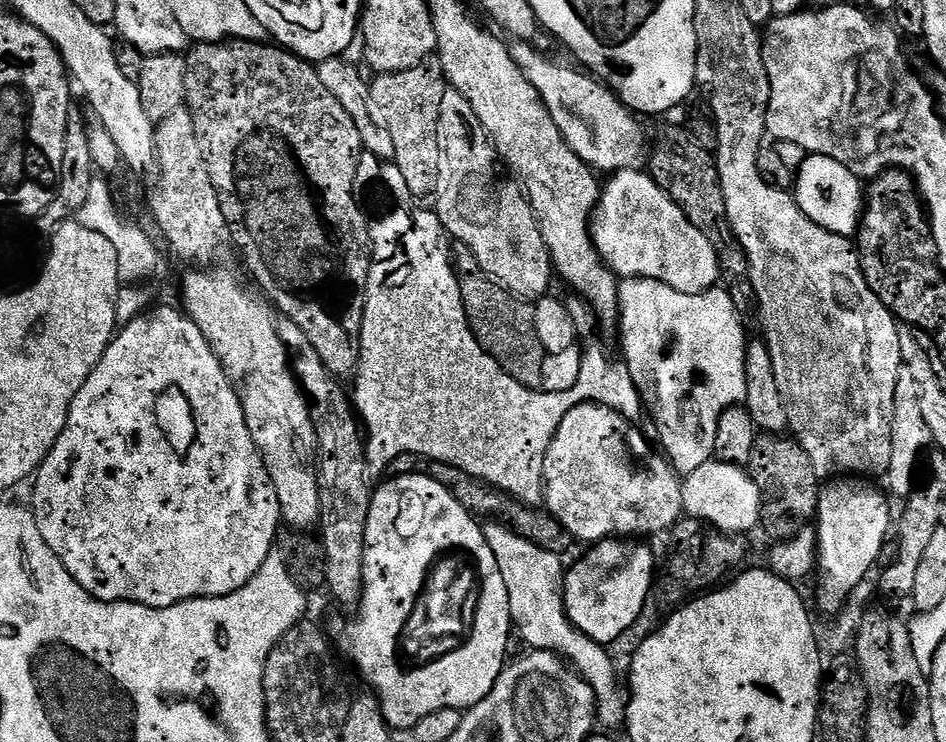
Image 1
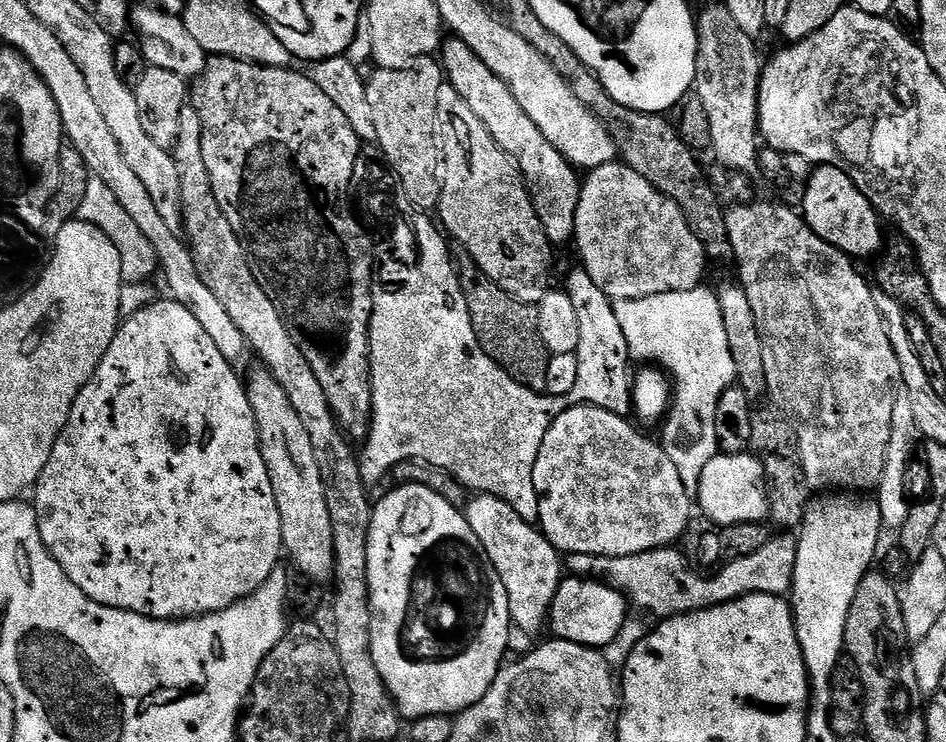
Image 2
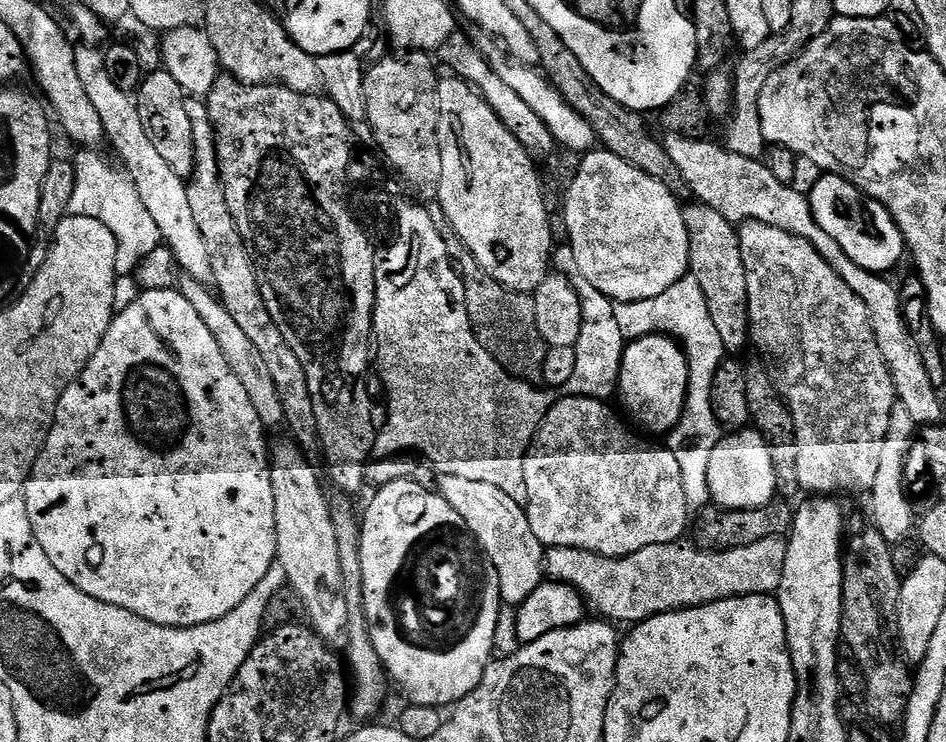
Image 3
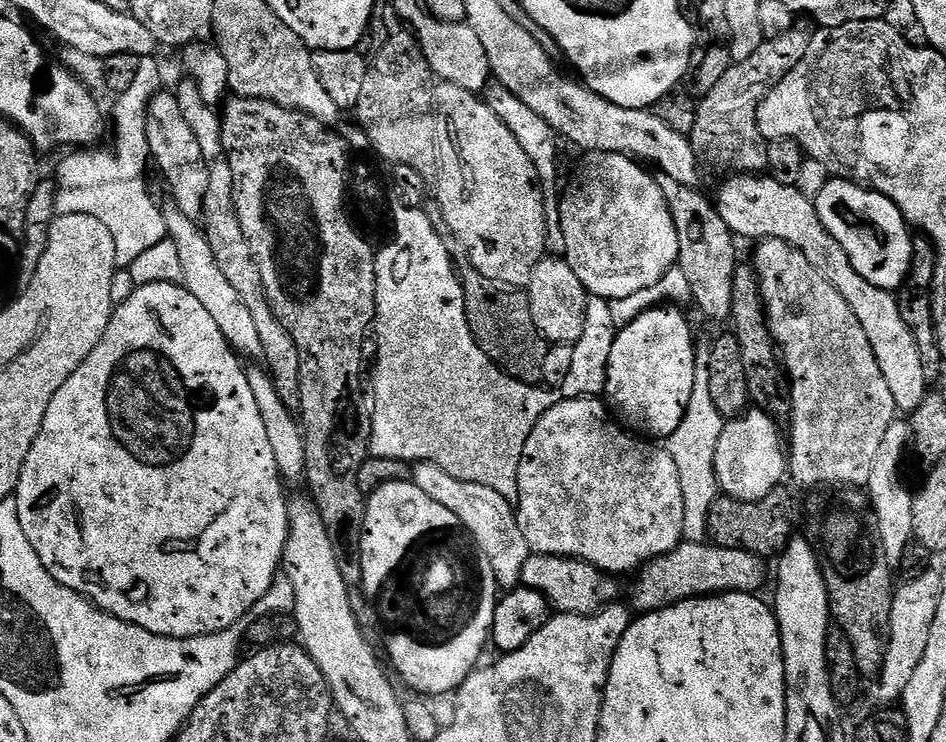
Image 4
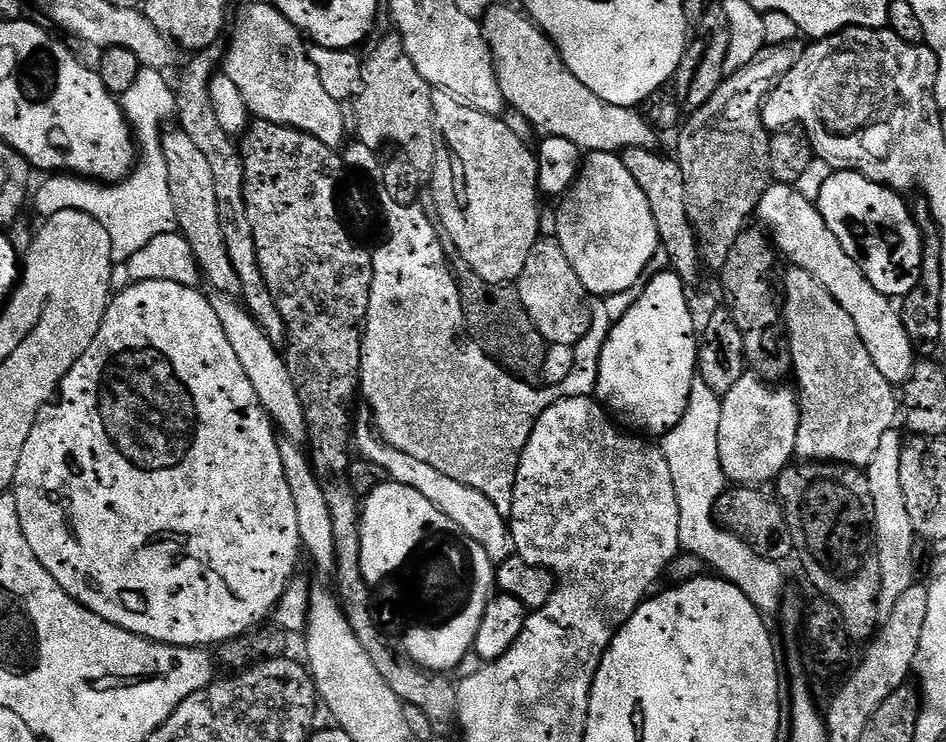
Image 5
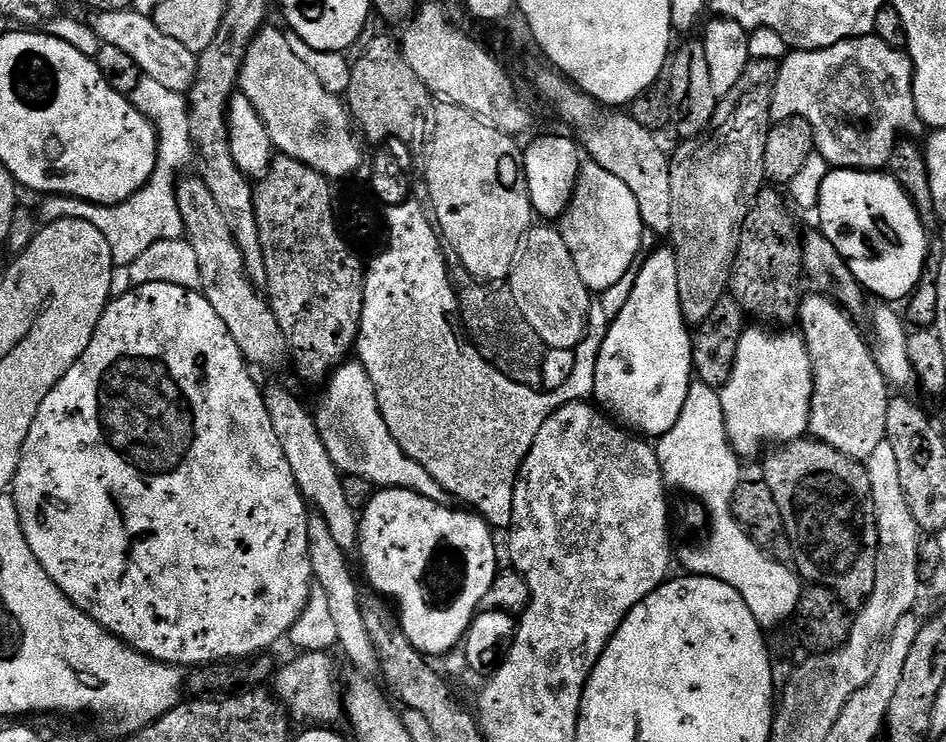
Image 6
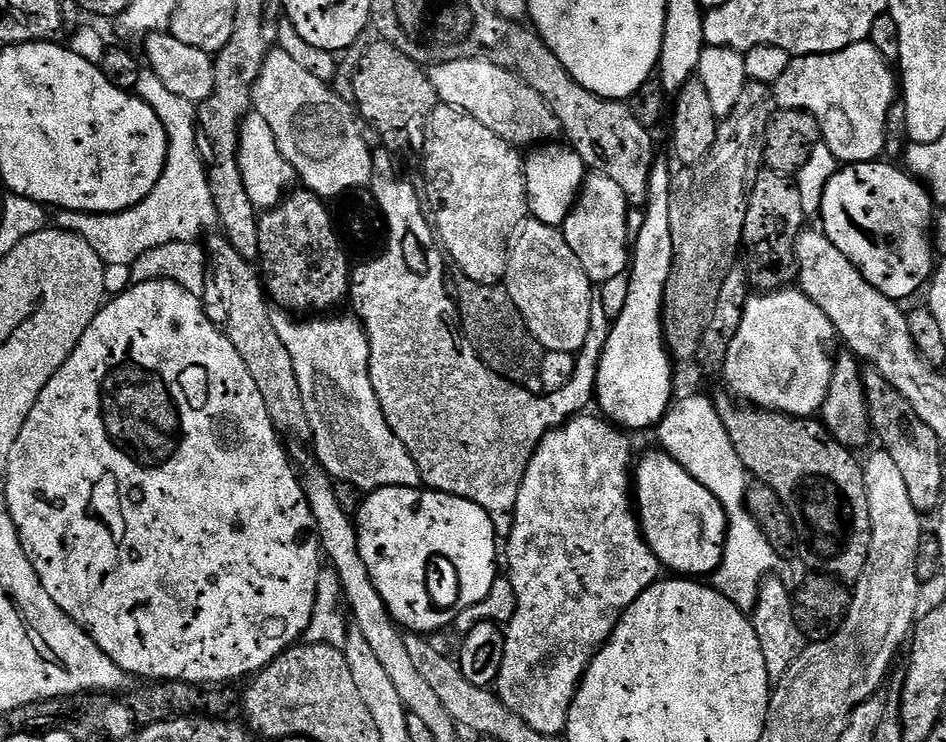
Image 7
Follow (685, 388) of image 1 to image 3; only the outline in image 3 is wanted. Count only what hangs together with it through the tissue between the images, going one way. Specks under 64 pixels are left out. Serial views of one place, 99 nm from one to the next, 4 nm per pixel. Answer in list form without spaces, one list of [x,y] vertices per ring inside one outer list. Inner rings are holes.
[[[689,274],[674,282],[670,290],[658,294],[658,298],[617,303],[615,307],[615,317],[618,318],[625,341],[663,334],[675,338],[684,349],[688,359],[688,397],[678,426],[666,437],[666,447],[674,454],[674,458],[678,458],[678,466],[682,470],[682,491],[686,494],[689,509],[709,507],[712,500],[708,481],[710,454],[722,438],[720,424],[712,409],[712,387],[714,374],[726,359],[726,353],[722,337],[714,327],[714,321],[710,319],[706,294],[702,294],[702,286],[698,286],[696,279]]]

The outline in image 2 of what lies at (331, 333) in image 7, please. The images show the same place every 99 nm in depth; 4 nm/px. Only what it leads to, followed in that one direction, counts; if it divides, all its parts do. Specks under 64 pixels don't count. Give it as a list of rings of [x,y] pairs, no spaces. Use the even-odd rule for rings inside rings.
[[[473,495],[467,501],[466,515],[471,535],[476,535],[475,543],[494,566],[498,578],[502,578],[502,586],[506,586],[512,624],[524,632],[536,632],[543,624],[545,627],[552,599],[562,579],[561,553],[536,524],[518,518],[516,511],[497,496]]]

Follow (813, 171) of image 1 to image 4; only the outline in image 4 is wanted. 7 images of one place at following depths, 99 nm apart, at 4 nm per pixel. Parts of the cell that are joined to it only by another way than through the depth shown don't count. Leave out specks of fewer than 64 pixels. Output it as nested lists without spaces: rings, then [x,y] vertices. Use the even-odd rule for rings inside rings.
[[[839,178],[829,179],[826,186],[814,198],[816,213],[826,230],[830,230],[832,237],[846,250],[854,270],[866,278],[876,288],[881,288],[884,292],[895,293],[897,290],[905,287],[908,273],[912,270],[912,242],[913,233],[910,231],[910,225],[900,213],[900,207],[890,198],[886,198],[880,192],[873,192],[871,188],[858,184],[850,180]]]

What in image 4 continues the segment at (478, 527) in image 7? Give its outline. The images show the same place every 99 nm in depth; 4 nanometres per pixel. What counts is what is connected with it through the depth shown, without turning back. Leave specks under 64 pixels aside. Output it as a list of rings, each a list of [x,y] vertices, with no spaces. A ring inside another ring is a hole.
[[[390,481],[367,497],[368,509],[364,519],[364,537],[360,561],[362,562],[362,588],[369,597],[375,598],[381,581],[390,578],[399,567],[408,545],[426,530],[434,531],[454,527],[458,521],[446,506],[438,506],[430,494],[422,494],[418,486],[409,481]],[[490,558],[484,559],[484,564],[472,564],[472,572],[476,572],[476,576],[472,576],[472,584],[476,584],[476,596],[480,596],[480,614],[476,616],[475,623],[471,623],[455,643],[446,648],[438,648],[436,645],[412,643],[412,640],[393,634],[388,636],[388,656],[392,659],[397,674],[416,691],[413,693],[423,694],[428,698],[444,696],[447,692],[455,693],[481,663],[480,655],[484,652],[484,643],[489,643],[496,613],[498,585],[494,578],[494,570],[490,566]]]

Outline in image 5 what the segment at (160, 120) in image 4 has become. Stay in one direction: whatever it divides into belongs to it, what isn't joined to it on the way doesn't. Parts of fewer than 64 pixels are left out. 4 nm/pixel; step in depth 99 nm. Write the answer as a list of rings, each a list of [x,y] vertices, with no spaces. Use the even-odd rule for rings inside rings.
[[[172,126],[165,131],[162,138],[162,154],[166,154],[166,178],[170,178],[170,198],[174,198],[176,226],[181,236],[190,242],[194,258],[198,262],[203,279],[211,285],[212,292],[225,292],[233,298],[241,295],[238,273],[230,264],[230,253],[226,250],[226,237],[222,234],[222,218],[218,218],[218,194],[214,194],[214,173],[210,171],[210,162],[198,150],[198,145],[190,139],[179,126]]]

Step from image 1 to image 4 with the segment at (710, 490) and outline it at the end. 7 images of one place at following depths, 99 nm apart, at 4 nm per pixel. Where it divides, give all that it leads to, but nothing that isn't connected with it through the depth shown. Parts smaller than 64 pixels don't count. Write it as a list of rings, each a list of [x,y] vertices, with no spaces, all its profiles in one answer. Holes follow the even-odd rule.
[[[759,410],[725,423],[716,451],[716,482],[723,495],[739,500],[761,500],[785,483],[789,457],[785,437],[780,437],[776,428],[779,428],[777,421]]]

